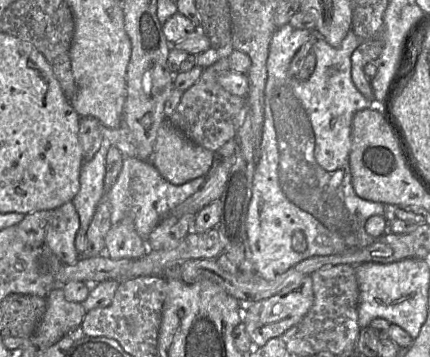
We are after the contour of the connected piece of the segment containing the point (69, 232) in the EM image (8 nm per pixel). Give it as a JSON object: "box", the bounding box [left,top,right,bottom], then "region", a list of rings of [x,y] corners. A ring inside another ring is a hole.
{"box":[45,201,81,265],"region":[[[72,201],[48,210],[45,245],[65,265],[75,264],[81,257],[75,247],[80,219]]]}

